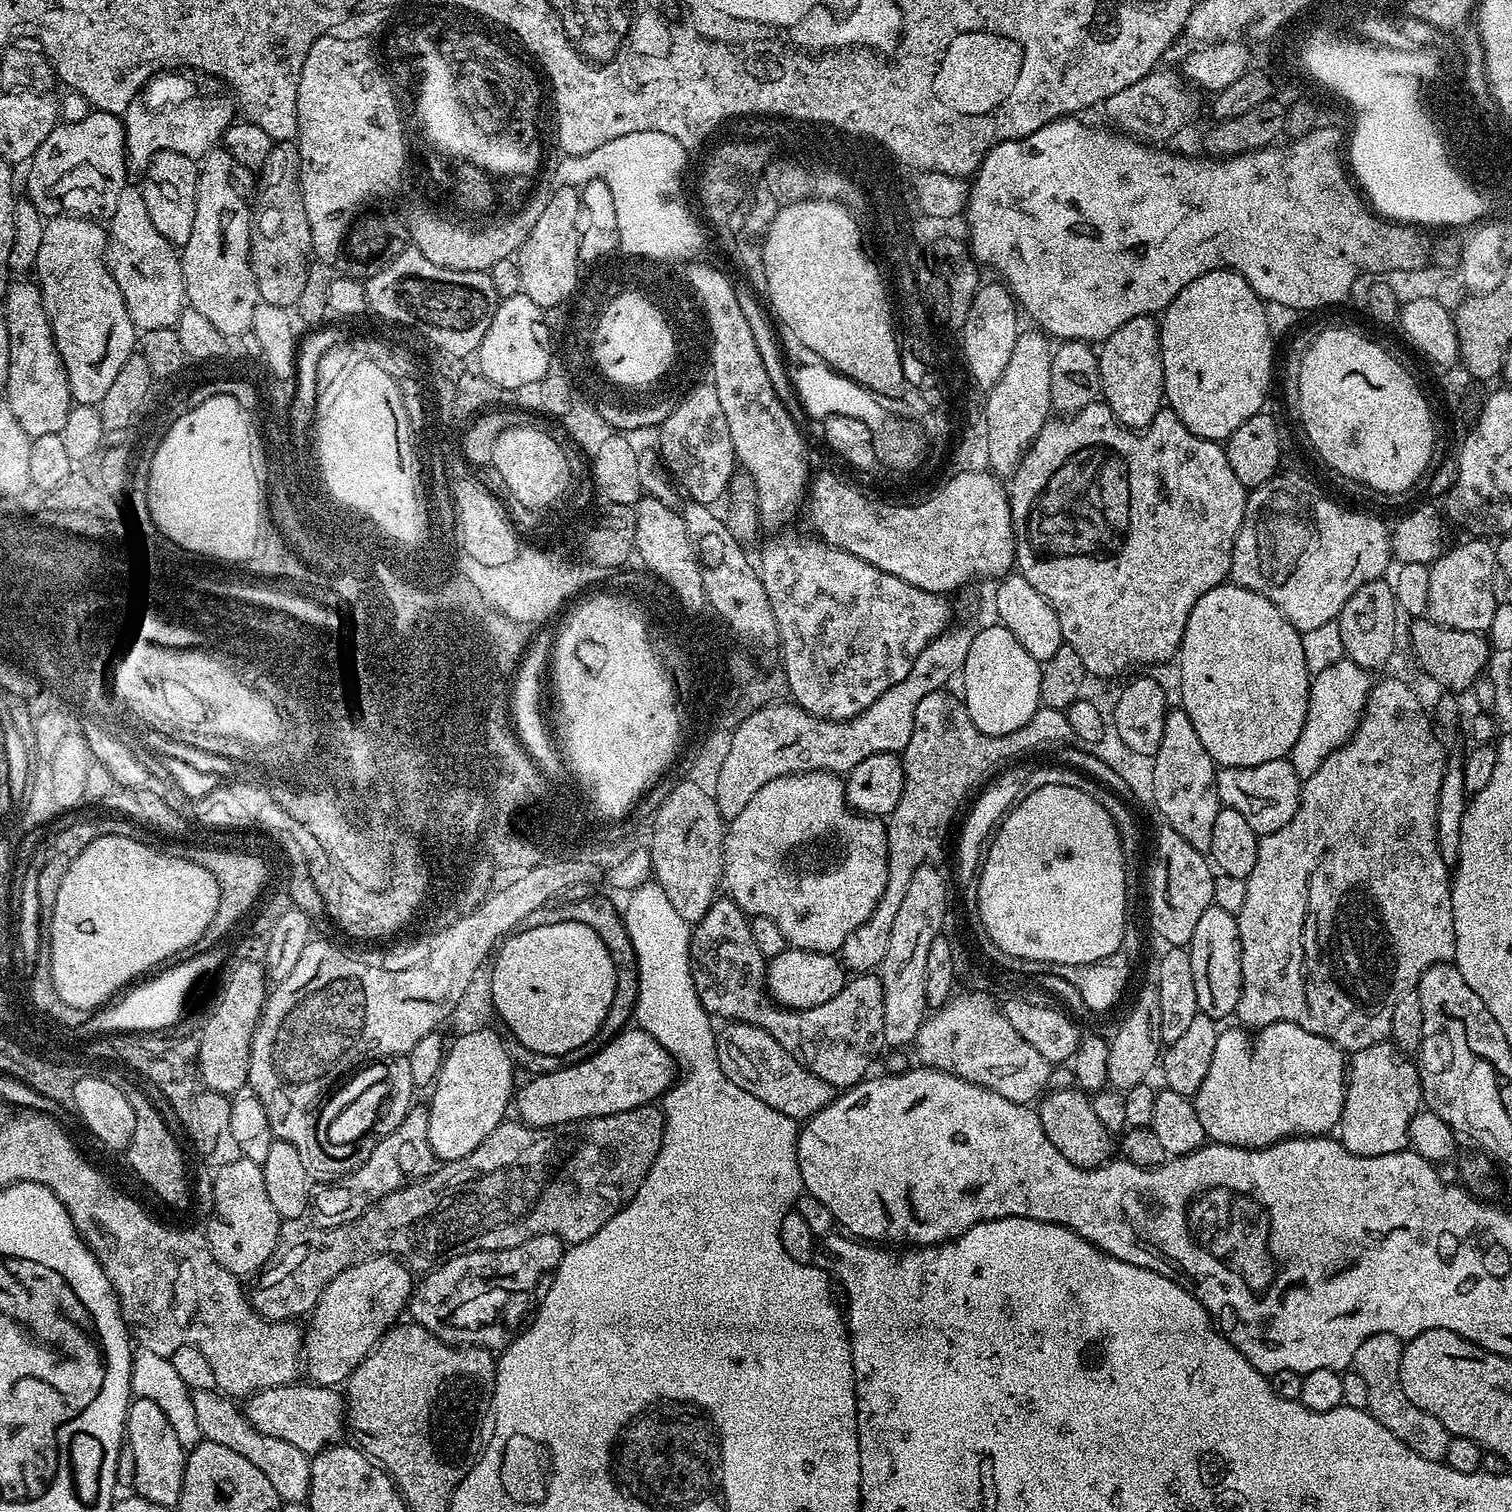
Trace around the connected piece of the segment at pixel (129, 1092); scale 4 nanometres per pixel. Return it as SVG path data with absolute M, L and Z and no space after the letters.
M139 1087L124 1088L130 1106L134 1106L134 1135L126 1149L128 1164L132 1172L161 1200L172 1208L184 1208L188 1204L188 1168L184 1165L184 1152L180 1149L177 1133L170 1131L166 1122L158 1115L158 1110L150 1106Z

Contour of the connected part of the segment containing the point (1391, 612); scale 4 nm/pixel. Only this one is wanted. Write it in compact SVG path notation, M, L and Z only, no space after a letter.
M1381 578L1359 586L1350 595L1346 606L1342 606L1338 617L1345 657L1353 660L1360 668L1375 670L1382 667L1396 648L1396 616L1396 599L1387 579Z

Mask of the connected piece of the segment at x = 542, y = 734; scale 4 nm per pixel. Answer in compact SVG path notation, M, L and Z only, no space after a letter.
M544 630L539 631L535 635L533 642L527 645L527 648L529 648L526 652L526 656L516 674L514 690L512 692L512 704L510 703L510 712L513 717L513 727L516 730L516 735L520 740L520 744L523 745L524 749L528 752L528 756L535 762L538 773L549 777L549 779L553 779L554 782L564 782L568 780L567 763L565 762L553 735L550 733L549 727L547 730L544 718L540 712L542 708L542 676L544 674L545 677L546 674L545 670L544 672L542 670L543 661L546 656L549 657L549 650L554 643L553 639L550 636L547 636L545 632L546 631Z

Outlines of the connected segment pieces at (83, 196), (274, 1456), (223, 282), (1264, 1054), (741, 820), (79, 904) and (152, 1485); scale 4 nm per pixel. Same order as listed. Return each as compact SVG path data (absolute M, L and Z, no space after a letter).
M92 111L82 122L60 122L38 146L32 155L28 168L28 200L44 215L51 218L61 214L86 216L97 222L111 218L114 206L118 206L118 194L126 187L127 176L130 176L128 157L124 151L124 121L109 112Z
M198 1390L192 1392L194 1402L194 1418L198 1418L198 1430L203 1439L218 1442L218 1446L226 1446L230 1450L238 1450L242 1458L254 1462L266 1478L270 1478L274 1490L278 1490L281 1501L298 1504L307 1501L310 1490L310 1456L298 1450L298 1446L290 1446L290 1442L282 1442L282 1438L270 1438L270 1434L262 1434L245 1418L241 1405L216 1390Z
M217 146L203 157L194 227L190 242L183 244L180 252L187 307L198 310L226 338L247 333L254 322L256 305L261 303L250 258L253 213L232 185L232 168L233 158L223 147Z
M1274 1022L1259 1029L1253 1044L1243 1027L1235 1027L1221 1031L1210 1074L1194 1097L1205 1137L1239 1148L1269 1148L1294 1136L1331 1133L1340 1123L1344 1105L1346 1056L1342 1049L1294 1022Z
M802 772L799 776L783 776L782 778L774 778L774 782L766 782L766 786L762 786L762 790L758 790L758 794L754 794L754 798L750 798L750 802L746 802L746 808L742 810L742 814L738 814L727 825L724 843L722 845L722 884L726 889L727 895L735 904L742 909L749 917L765 916L770 918L770 922L774 922L774 926L783 934L785 941L793 948L804 948L808 952L827 952L829 954L839 953L842 942L846 942L846 938L850 938L850 934L854 934L854 930L858 930L858 926L862 926L870 918L870 914L874 910L874 906L878 906L878 898L882 898L882 894L886 888L886 874L888 873L888 830L887 827L877 817L865 816L858 812L853 812L852 807L846 802L844 797L844 780L834 772Z
M117 834L98 838L82 854L78 854L70 860L66 870L66 878L62 878L62 886L58 886L58 902L54 902L54 920L53 920L53 978L54 988L58 990L58 998L66 1002L66 1006L72 1009L96 1010L101 1006L107 1005L112 995L115 997L125 986L131 985L143 972L151 973L153 964L163 962L163 956L169 953L176 956L179 952L184 952L193 947L198 942L204 931L204 920L214 906L214 892L208 887L201 871L195 865L192 858L177 860L172 858L167 851L155 852L148 844L143 844L140 840L135 840L132 836Z
M137 1396L129 1403L126 1446L134 1454L135 1495L158 1502L158 1506L175 1509L182 1494L186 1450L182 1442L178 1442L178 1434L174 1434L174 1426L170 1426L166 1414L162 1414L161 1408L150 1402L150 1398Z

